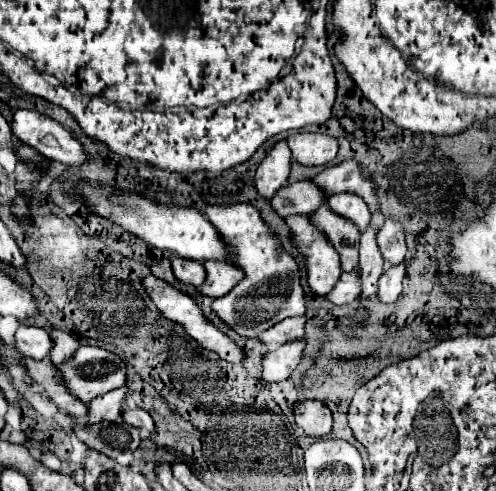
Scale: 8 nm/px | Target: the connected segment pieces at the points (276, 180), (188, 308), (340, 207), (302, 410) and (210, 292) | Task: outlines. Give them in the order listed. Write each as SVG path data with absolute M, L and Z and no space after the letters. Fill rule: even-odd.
M282 140L268 152L264 162L258 166L254 176L256 192L266 200L272 198L278 192L278 188L286 186L290 164L292 164L292 152L288 144Z
M148 274L148 276L142 280L142 286L146 288L148 296L150 296L152 302L156 304L158 312L160 312L164 318L168 318L170 322L182 326L182 328L186 330L186 334L188 334L192 340L196 340L196 344L198 344L202 350L210 350L210 352L218 354L222 360L226 360L226 362L244 362L242 350L240 350L226 334L222 334L216 326L212 326L212 324L202 316L202 310L196 306L194 298L190 298L190 296L178 292L176 288L168 286L164 280L160 280L160 278L152 276L152 274Z
M332 194L328 198L328 206L334 214L350 220L352 224L356 224L356 228L360 232L364 232L368 228L368 222L370 222L370 210L366 206L366 202L354 194Z
M302 400L294 404L294 422L308 436L322 438L332 430L332 412L318 400Z
M204 262L206 268L206 280L202 286L198 286L198 292L202 296L210 296L210 298L220 298L224 294L228 294L240 280L242 280L242 270L238 270L234 264L230 262Z

